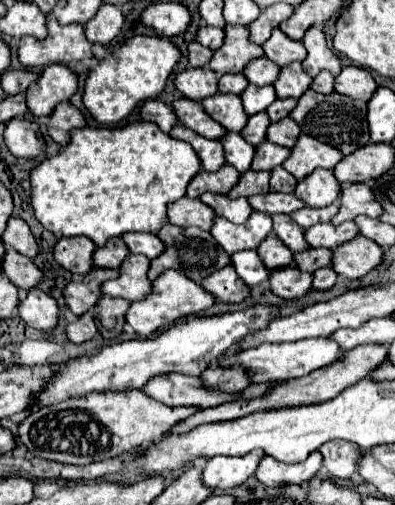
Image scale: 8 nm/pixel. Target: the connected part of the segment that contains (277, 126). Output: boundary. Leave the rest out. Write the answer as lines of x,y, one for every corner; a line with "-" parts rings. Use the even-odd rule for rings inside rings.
290,117
270,123
270,129
266,131
266,139
276,145
282,145
282,147
292,147
296,143
298,135
300,135
300,127

